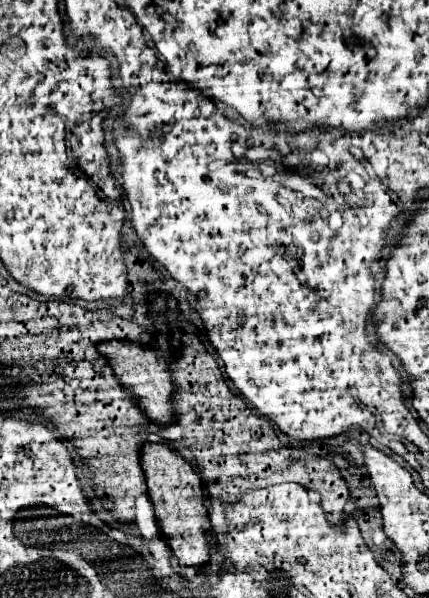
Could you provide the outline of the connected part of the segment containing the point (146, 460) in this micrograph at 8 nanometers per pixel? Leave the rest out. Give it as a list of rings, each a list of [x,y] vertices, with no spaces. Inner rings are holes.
[[[144,443],[140,451],[140,463],[148,483],[148,497],[154,503],[156,519],[160,523],[162,533],[168,537],[168,545],[184,567],[202,567],[210,559],[210,543],[206,541],[204,531],[210,529],[208,511],[204,507],[202,481],[198,471],[166,443]]]

